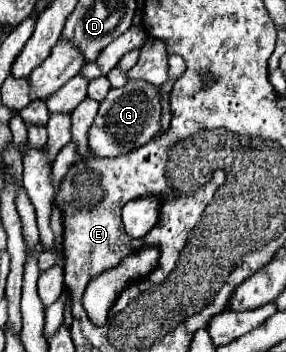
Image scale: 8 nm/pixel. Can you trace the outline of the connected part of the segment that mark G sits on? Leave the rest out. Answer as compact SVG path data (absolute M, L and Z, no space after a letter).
M129 80L121 88L113 88L107 98L99 104L97 118L89 130L89 150L95 156L121 156L127 154L151 138L155 138L161 130L161 86L155 86L147 80Z

